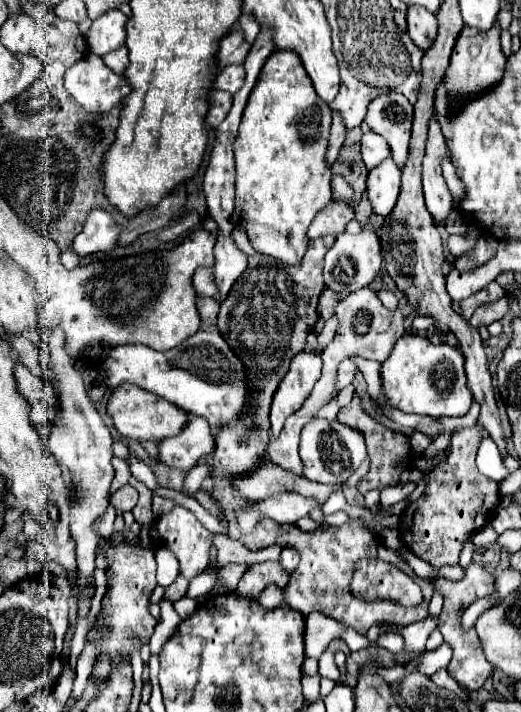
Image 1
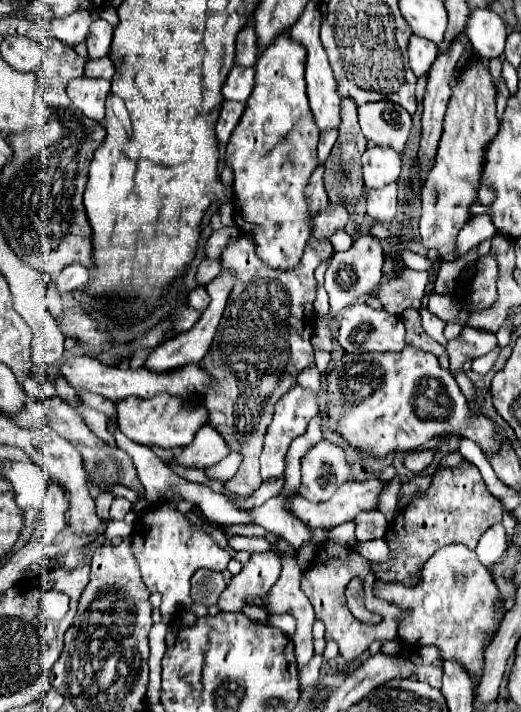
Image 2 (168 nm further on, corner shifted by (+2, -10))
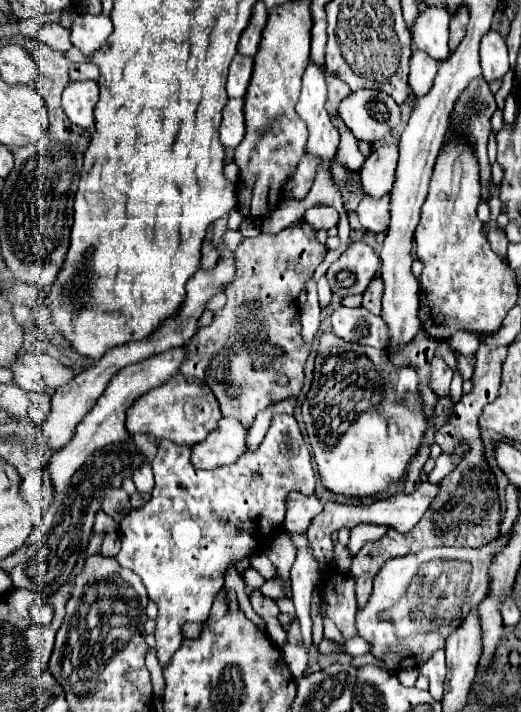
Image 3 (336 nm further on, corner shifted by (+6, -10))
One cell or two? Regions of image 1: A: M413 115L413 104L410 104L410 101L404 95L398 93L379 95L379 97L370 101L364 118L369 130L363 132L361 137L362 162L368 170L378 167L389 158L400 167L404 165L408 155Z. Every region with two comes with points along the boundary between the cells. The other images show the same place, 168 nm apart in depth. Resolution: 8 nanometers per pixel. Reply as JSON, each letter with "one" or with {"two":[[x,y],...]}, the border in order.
{"A":{"two":[[369,130],[379,134],[387,143],[391,157]]}}

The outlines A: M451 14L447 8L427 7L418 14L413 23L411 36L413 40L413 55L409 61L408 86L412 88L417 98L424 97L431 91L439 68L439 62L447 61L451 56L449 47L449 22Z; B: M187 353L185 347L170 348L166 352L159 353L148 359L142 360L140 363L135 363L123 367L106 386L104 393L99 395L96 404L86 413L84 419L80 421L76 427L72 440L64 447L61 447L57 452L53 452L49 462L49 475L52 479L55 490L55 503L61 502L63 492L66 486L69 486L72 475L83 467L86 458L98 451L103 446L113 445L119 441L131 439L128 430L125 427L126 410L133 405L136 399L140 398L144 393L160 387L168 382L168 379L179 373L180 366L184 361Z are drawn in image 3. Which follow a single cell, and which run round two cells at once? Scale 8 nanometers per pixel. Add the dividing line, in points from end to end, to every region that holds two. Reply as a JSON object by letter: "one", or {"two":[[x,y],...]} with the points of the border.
{"A":{"two":[[414,49],[422,50],[438,62]]},"B":"one"}

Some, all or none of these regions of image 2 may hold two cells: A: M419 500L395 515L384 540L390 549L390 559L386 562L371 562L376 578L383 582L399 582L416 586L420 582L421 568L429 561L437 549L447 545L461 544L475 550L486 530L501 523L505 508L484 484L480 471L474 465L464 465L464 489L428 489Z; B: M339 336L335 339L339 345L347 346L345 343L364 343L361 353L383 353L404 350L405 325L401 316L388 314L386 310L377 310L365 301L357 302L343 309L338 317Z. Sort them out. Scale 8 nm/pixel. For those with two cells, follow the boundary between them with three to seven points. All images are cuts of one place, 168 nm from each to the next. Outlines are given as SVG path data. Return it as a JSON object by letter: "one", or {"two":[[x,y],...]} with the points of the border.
{"A":"one","B":"one"}

